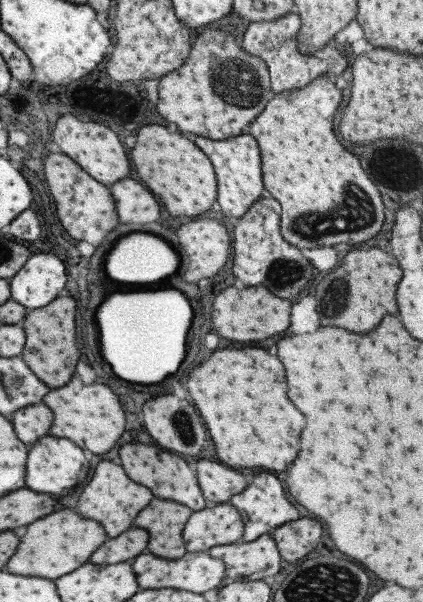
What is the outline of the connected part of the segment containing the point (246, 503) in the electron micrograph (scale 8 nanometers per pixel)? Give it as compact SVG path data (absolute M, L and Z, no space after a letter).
M259 473L251 479L251 483L239 492L239 495L233 495L229 499L229 503L239 512L243 520L244 530L242 533L242 541L253 541L260 535L274 530L276 527L283 525L289 521L295 521L299 511L287 501L281 483L269 475L269 473Z

